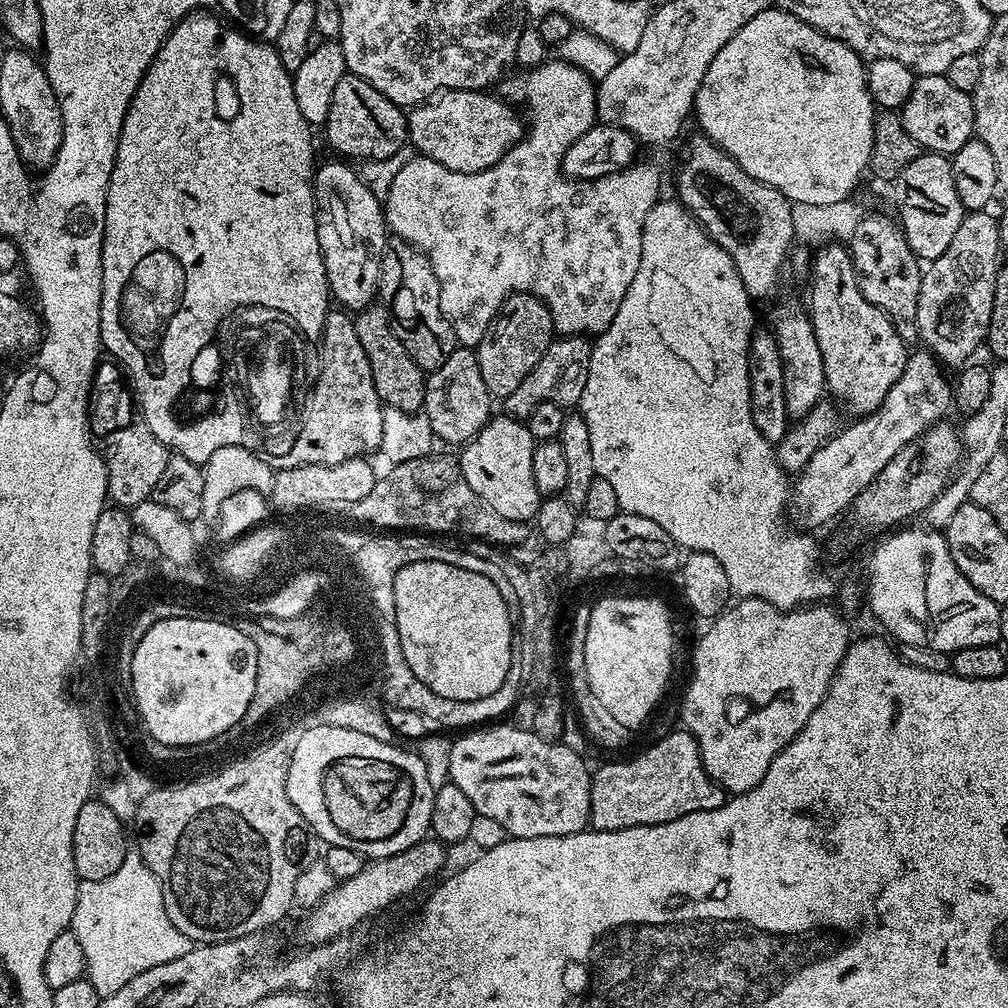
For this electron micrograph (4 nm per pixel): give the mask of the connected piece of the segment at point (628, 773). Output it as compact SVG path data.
M679 731L662 737L657 744L650 745L645 752L638 753L633 760L616 760L613 764L604 764L600 769L592 772L590 824L595 831L613 832L634 826L654 826L662 822L674 822L674 818L682 818L698 810L714 810L723 806L726 793L706 774L702 766L698 742L688 731Z

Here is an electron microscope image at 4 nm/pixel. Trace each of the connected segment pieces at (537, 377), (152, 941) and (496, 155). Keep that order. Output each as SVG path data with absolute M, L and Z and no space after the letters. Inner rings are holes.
M560 336L553 339L542 354L538 364L519 383L512 394L502 400L503 411L517 420L527 421L534 409L546 402L554 402L566 410L579 405L582 390L586 390L586 374L590 374L590 354L592 344L583 336Z
M129 850L122 866L110 878L79 881L70 931L82 945L86 979L102 998L114 994L114 990L122 990L130 978L138 978L138 974L151 970L173 956L186 954L190 947L188 936L182 934L178 926L170 922L170 914L166 914L160 879L150 871L136 850Z
M450 88L443 92L436 93L430 99L425 100L423 104L417 104L415 108L407 113L408 117L408 139L411 147L416 147L415 151L421 156L429 156L434 162L438 162L442 166L446 166L455 172L481 172L490 166L494 166L499 160L504 157L513 146L520 142L525 137L526 124L520 121L520 116L515 112L517 110L507 99L501 98L499 95L493 94L488 90L477 90L475 88Z

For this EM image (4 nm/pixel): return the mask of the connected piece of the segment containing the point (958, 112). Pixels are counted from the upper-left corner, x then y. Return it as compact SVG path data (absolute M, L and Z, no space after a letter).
M917 75L914 90L910 90L910 98L906 98L904 107L898 113L906 133L921 149L930 152L955 154L966 146L968 140L973 139L976 131L971 95L958 90L958 86L948 81L947 75Z

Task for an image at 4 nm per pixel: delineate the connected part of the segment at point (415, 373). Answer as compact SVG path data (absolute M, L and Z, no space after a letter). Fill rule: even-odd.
M373 302L367 308L361 308L354 316L354 330L358 330L358 342L362 342L362 350L366 350L366 358L370 358L370 374L374 374L374 390L378 390L380 403L397 408L408 413L419 413L424 407L424 381L426 373L423 368L419 368L406 346L402 346L402 338L394 334L392 325L392 315L383 303Z

